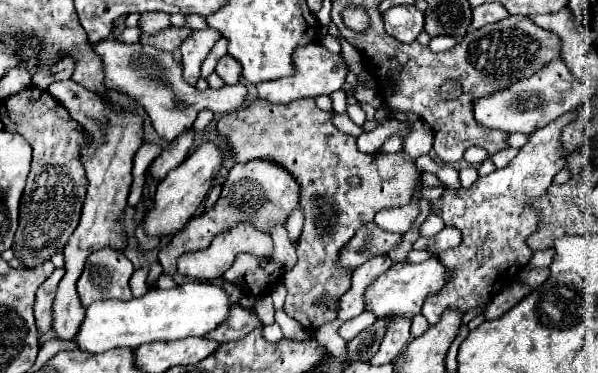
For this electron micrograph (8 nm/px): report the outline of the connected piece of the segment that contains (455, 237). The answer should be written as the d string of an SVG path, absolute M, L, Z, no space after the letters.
M444 227L440 233L432 235L432 237L420 237L414 243L414 249L428 249L432 253L440 253L448 247L456 247L462 241L462 233L458 229L452 227Z

